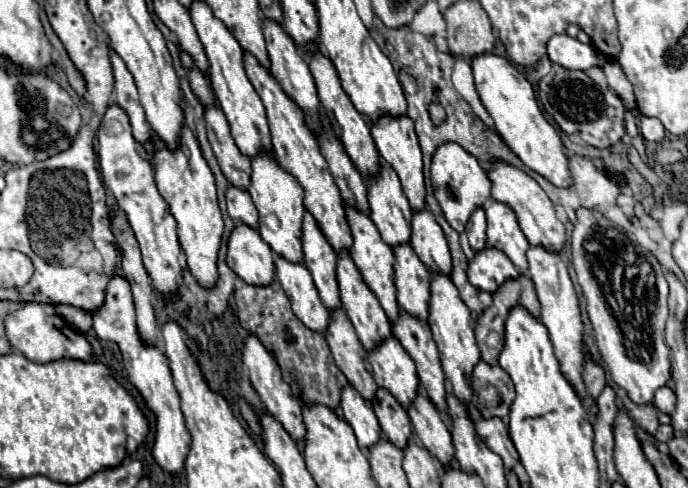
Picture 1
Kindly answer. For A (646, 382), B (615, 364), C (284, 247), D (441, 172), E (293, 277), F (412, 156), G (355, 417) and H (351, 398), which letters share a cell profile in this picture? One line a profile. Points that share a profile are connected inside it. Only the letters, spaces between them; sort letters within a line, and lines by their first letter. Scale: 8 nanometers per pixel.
A B
C
D
E
F
G H

